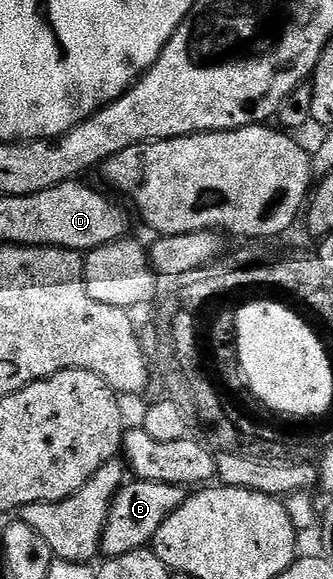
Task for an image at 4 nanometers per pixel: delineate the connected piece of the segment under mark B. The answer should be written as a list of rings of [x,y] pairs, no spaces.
[[[138,479],[125,483],[120,493],[112,499],[110,514],[100,539],[100,552],[111,558],[149,547],[154,534],[158,534],[158,526],[162,526],[162,522],[166,522],[166,518],[174,514],[174,510],[178,510],[189,495],[189,489],[178,484]]]

